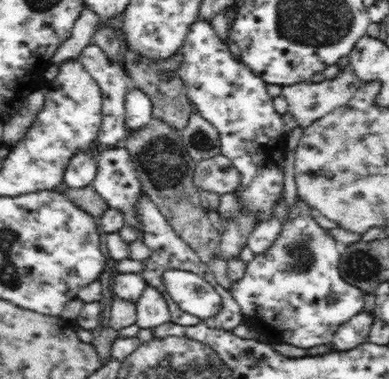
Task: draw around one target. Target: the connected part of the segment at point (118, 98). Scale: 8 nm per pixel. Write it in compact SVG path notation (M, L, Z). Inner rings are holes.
M89 44L79 53L77 62L83 64L83 68L95 79L98 87L102 91L102 128L98 131L97 143L113 147L121 139L125 139L131 130L125 127L126 117L126 91L132 86L130 78L123 73L125 67L119 63L111 63L107 55L96 44Z

